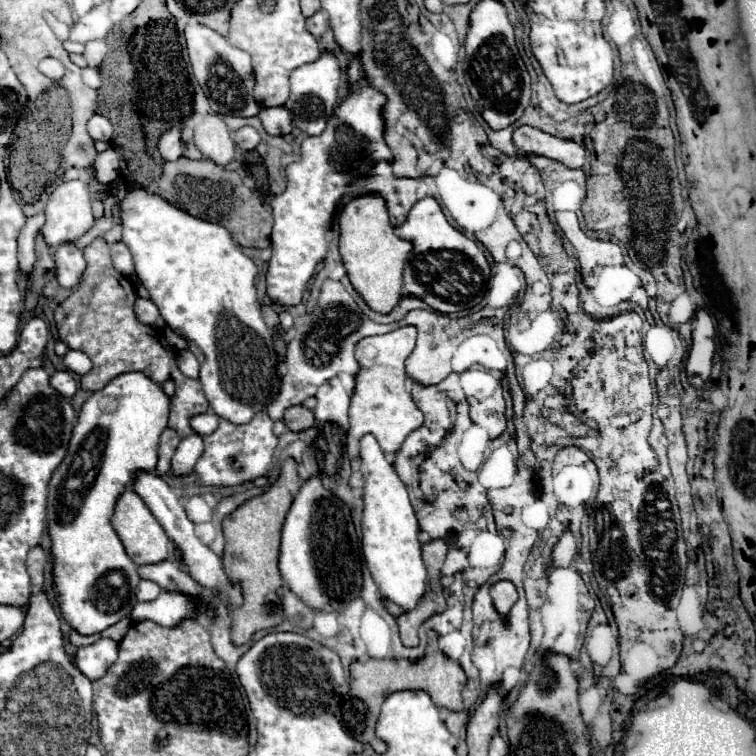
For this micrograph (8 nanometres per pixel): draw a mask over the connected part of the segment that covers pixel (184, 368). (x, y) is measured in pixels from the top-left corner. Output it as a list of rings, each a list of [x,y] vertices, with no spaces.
[[[188,349],[178,351],[176,361],[178,361],[178,369],[180,369],[186,377],[198,379],[198,373],[200,373],[200,371],[198,371],[198,361],[196,361],[196,357],[194,357]]]

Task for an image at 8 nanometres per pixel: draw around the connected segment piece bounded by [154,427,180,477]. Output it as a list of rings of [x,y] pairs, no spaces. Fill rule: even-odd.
[[[166,427],[160,435],[160,445],[158,445],[158,465],[156,465],[156,475],[164,475],[168,469],[170,469],[170,459],[176,451],[180,443],[180,437],[176,435],[176,431],[172,431],[170,427]]]

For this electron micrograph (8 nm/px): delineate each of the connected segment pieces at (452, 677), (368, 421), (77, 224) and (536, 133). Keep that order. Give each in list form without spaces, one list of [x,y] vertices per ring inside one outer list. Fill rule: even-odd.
[[[428,631],[428,647],[422,659],[410,661],[410,659],[366,659],[366,661],[352,661],[350,665],[350,691],[342,699],[342,719],[344,729],[354,739],[372,745],[378,753],[384,753],[386,747],[382,741],[376,741],[374,737],[374,723],[380,715],[380,707],[384,699],[402,689],[424,689],[430,693],[436,707],[446,707],[450,711],[462,711],[462,697],[460,691],[466,685],[466,673],[454,659],[446,657],[438,647],[438,633]]]
[[[404,325],[386,335],[364,337],[356,345],[356,361],[360,363],[360,371],[356,373],[356,387],[350,401],[350,429],[346,437],[346,449],[352,461],[350,485],[354,489],[362,487],[358,443],[366,433],[372,433],[378,439],[382,451],[394,453],[400,449],[406,435],[424,423],[424,415],[406,387],[406,369],[404,369],[404,363],[416,345],[416,335],[418,329],[414,325]]]
[[[82,179],[62,181],[56,185],[44,211],[46,223],[42,235],[50,247],[76,241],[96,223],[88,183]]]
[[[522,125],[514,131],[514,145],[522,147],[524,153],[536,153],[536,155],[550,157],[572,169],[582,167],[584,157],[586,157],[586,149],[580,143],[572,139],[560,139],[560,137],[548,135],[530,125]]]

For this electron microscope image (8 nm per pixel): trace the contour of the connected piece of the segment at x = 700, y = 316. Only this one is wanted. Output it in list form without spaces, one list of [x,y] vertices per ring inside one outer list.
[[[698,307],[694,311],[694,331],[692,331],[692,349],[686,363],[688,375],[700,375],[702,379],[710,377],[712,355],[715,354],[716,327],[706,309]]]

